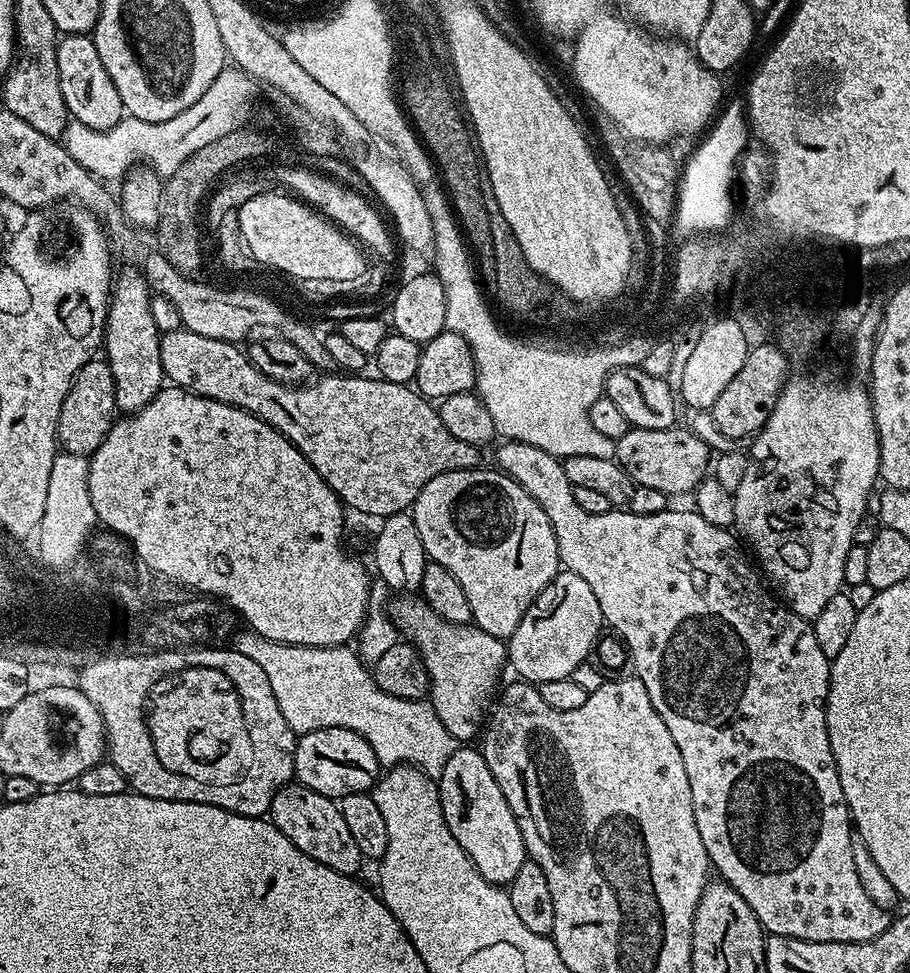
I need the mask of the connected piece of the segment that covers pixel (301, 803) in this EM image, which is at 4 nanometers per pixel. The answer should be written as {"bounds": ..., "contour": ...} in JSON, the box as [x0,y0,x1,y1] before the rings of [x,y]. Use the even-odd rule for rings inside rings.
{"bounds":[270,782,366,876],"contour":[[[289,782],[274,794],[270,823],[278,830],[282,830],[282,834],[286,834],[286,838],[290,838],[290,842],[294,842],[298,850],[302,850],[302,854],[310,854],[314,862],[330,866],[330,870],[338,870],[338,874],[356,876],[359,868],[365,867],[366,861],[362,850],[358,850],[354,837],[342,819],[339,803],[331,796],[318,794],[305,784]]]}

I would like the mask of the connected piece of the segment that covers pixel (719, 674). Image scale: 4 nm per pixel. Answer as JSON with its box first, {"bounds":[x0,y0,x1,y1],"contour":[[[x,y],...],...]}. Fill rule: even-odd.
{"bounds":[495,440,890,942],"contour":[[[509,440],[501,445],[496,452],[495,467],[511,480],[519,482],[526,494],[530,494],[530,498],[534,498],[538,506],[542,506],[556,535],[561,565],[567,571],[578,574],[578,578],[583,578],[590,585],[590,590],[594,590],[594,598],[598,598],[605,625],[627,646],[631,671],[636,671],[633,672],[635,679],[640,680],[642,686],[646,686],[646,694],[650,694],[654,710],[662,714],[662,722],[666,722],[666,730],[670,730],[674,743],[682,754],[682,762],[686,765],[686,778],[690,778],[694,822],[698,822],[698,834],[702,834],[702,846],[706,846],[711,867],[720,871],[717,872],[719,879],[738,890],[742,898],[746,898],[746,906],[754,910],[765,933],[773,936],[789,936],[810,942],[866,942],[878,938],[878,934],[886,930],[890,912],[876,905],[873,898],[866,894],[854,868],[851,849],[854,825],[852,816],[848,813],[846,794],[842,794],[842,782],[838,778],[838,766],[834,762],[834,750],[830,750],[830,734],[826,730],[826,702],[832,666],[826,654],[822,654],[818,647],[818,638],[814,638],[811,623],[794,614],[787,604],[769,591],[753,561],[744,557],[745,549],[741,541],[735,535],[732,537],[733,533],[729,529],[706,522],[706,518],[699,516],[695,510],[665,510],[658,514],[634,514],[630,510],[613,510],[606,514],[586,514],[586,510],[582,510],[582,506],[574,502],[572,483],[566,478],[563,463],[557,457],[546,454],[546,450],[538,450],[538,446],[530,446],[517,440]]]}

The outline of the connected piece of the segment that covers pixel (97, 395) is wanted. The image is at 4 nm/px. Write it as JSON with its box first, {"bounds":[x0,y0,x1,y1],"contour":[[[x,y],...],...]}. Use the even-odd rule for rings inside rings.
{"bounds":[56,358,118,458],"contour":[[[103,358],[89,360],[82,370],[78,370],[72,389],[66,394],[66,402],[62,402],[62,414],[58,418],[56,439],[59,447],[70,454],[78,454],[85,458],[102,446],[106,434],[118,419],[118,409],[114,398],[114,374],[110,374],[110,366]]]}

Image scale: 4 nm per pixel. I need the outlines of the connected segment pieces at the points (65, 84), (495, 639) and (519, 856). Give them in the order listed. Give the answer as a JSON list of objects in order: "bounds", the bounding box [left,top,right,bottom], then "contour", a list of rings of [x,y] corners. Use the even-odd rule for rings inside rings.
[{"bounds":[58,35,125,130],"contour":[[[91,35],[65,36],[58,40],[58,86],[62,86],[62,98],[68,107],[69,117],[90,130],[110,130],[125,119],[122,98],[118,98],[118,88],[106,74],[98,46],[94,46]]]},{"bounds":[386,594,506,742],"contour":[[[412,594],[393,595],[387,601],[386,607],[388,617],[394,622],[397,633],[420,651],[420,657],[426,666],[426,674],[428,675],[430,703],[434,714],[438,714],[442,726],[446,726],[446,730],[450,730],[450,734],[458,742],[472,742],[475,736],[477,739],[481,735],[486,715],[489,713],[490,701],[501,683],[500,671],[506,668],[505,641],[494,634],[486,634],[486,630],[472,624],[446,622],[446,618],[434,614],[434,610],[426,601]]]},{"bounds":[438,746,528,886],"contour":[[[472,746],[457,747],[456,753],[446,762],[442,774],[438,778],[440,789],[440,805],[446,818],[446,826],[450,826],[450,834],[458,841],[458,846],[466,850],[470,862],[486,878],[486,882],[507,886],[511,884],[514,874],[528,859],[528,851],[522,838],[522,830],[514,818],[514,810],[510,810],[510,802],[506,802],[506,794],[502,794],[502,786],[494,782],[494,774],[490,774],[490,766],[486,766],[483,751],[472,749]]]}]

